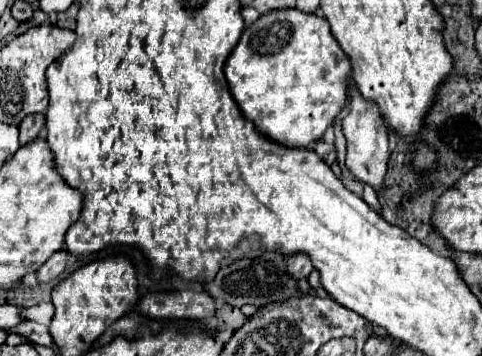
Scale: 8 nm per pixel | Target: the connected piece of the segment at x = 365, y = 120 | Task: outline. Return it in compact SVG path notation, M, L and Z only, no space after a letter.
M357 90L351 92L351 112L343 118L343 134L347 138L347 168L359 182L369 184L377 192L381 192L385 188L383 182L387 176L387 162L389 162L387 128L383 126L377 106L363 100L363 96Z

